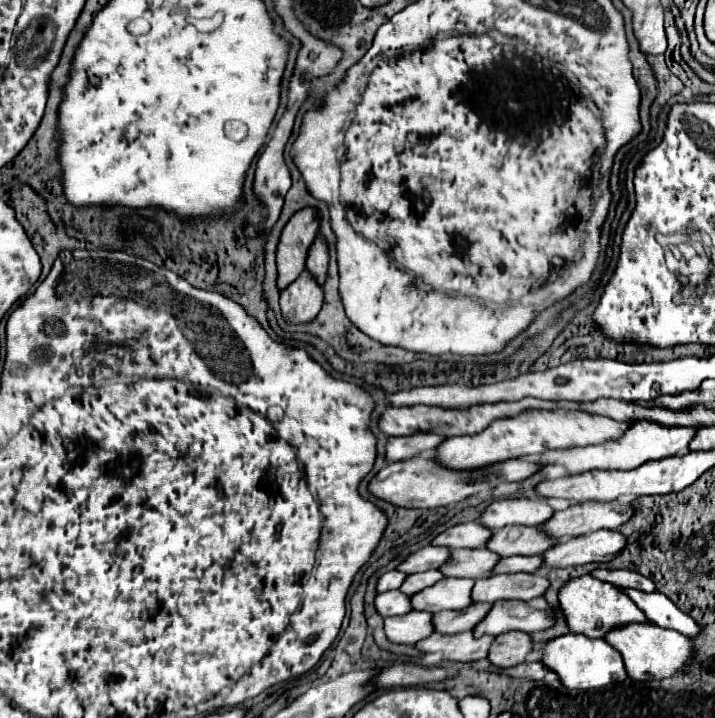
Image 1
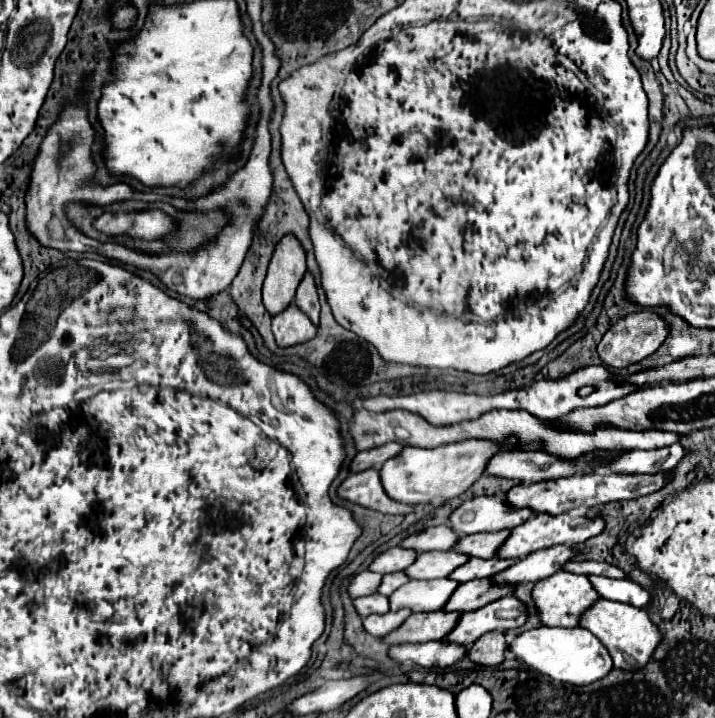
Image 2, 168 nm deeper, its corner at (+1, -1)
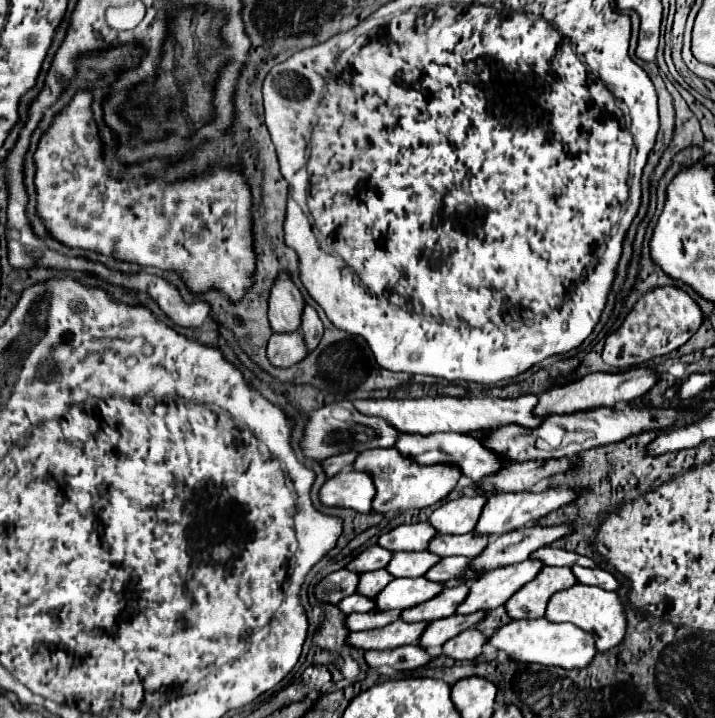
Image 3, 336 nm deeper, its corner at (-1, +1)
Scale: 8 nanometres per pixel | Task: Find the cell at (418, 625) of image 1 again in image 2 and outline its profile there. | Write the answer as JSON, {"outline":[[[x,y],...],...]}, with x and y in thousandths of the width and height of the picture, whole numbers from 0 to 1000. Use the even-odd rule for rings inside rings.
{"outline":[[[554,850],[554,852],[534,855],[534,858],[531,855],[515,858],[509,861],[509,875],[526,889],[537,889],[545,883],[545,877],[554,877],[557,872],[562,872],[573,855],[576,855],[573,850]]]}

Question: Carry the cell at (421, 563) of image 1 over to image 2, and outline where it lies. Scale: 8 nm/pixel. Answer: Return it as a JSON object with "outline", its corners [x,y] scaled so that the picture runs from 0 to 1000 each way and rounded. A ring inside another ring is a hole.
{"outline":[[[545,763],[537,772],[531,772],[520,786],[517,794],[529,797],[529,799],[545,799],[545,797],[559,797],[568,794],[579,780],[585,777],[582,766],[571,766],[571,763]]]}

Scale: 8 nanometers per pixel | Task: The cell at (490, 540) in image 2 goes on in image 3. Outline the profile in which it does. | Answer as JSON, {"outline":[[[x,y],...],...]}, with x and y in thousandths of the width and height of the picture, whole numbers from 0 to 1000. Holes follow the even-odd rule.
{"outline":[[[613,744],[607,752],[601,752],[599,769],[607,769],[610,774],[652,774],[666,777],[683,758],[683,747],[663,747],[663,744]]]}

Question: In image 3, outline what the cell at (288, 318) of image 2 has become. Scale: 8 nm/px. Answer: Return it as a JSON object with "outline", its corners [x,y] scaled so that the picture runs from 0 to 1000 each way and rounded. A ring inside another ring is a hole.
{"outline":[[[420,462],[406,465],[380,465],[375,474],[372,496],[383,513],[406,513],[425,501],[428,479]]]}

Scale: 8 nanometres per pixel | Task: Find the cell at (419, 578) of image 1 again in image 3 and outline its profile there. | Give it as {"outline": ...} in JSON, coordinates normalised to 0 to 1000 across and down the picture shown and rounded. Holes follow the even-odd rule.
{"outline":[[[537,791],[529,797],[506,797],[503,802],[506,808],[501,808],[501,827],[517,833],[523,833],[545,808],[551,808],[551,802],[545,802]]]}

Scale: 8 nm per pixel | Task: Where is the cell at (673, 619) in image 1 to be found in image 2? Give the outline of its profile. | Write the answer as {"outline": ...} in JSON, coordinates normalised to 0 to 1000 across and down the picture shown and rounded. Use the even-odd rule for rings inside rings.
{"outline":[[[825,802],[828,816],[836,822],[836,827],[848,836],[884,841],[890,847],[906,847],[912,841],[912,830],[906,822],[901,822],[895,813],[884,808],[862,808],[848,802]]]}

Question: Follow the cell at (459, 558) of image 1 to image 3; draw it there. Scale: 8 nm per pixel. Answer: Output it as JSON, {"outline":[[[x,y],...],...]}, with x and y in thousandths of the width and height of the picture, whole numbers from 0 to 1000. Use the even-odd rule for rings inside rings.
{"outline":[[[590,766],[590,769],[551,769],[551,780],[545,780],[545,786],[540,786],[540,794],[551,805],[559,805],[559,802],[585,805],[585,802],[593,802],[613,780],[615,780],[615,774],[607,774],[596,766]]]}

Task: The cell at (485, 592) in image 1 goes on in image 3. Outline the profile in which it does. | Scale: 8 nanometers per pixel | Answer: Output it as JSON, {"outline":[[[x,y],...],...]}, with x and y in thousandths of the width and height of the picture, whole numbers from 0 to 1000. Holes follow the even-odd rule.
{"outline":[[[638,813],[627,816],[618,822],[618,827],[601,833],[596,841],[585,841],[579,847],[562,850],[562,861],[568,866],[604,866],[615,861],[627,861],[638,852],[638,844],[655,830],[655,816],[652,813]]]}

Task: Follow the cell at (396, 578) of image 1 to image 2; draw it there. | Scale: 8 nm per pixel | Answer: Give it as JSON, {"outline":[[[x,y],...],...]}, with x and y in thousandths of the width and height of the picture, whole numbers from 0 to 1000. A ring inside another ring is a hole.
{"outline":[[[501,797],[498,802],[490,805],[490,830],[492,833],[501,833],[501,830],[515,830],[515,827],[523,827],[529,825],[529,816],[531,816],[531,799],[526,797]]]}

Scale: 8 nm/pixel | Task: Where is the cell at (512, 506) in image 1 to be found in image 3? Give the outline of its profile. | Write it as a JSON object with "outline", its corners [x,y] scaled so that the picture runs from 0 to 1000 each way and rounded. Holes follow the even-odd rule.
{"outline":[[[646,691],[610,708],[599,727],[615,744],[655,744],[663,738],[677,708],[677,691]]]}

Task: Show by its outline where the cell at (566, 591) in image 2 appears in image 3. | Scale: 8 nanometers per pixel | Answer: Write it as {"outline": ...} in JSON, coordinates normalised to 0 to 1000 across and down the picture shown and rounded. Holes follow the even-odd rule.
{"outline":[[[761,788],[747,808],[733,813],[710,833],[705,847],[713,861],[758,861],[769,830],[780,822],[803,816],[806,811],[808,808],[797,791]]]}

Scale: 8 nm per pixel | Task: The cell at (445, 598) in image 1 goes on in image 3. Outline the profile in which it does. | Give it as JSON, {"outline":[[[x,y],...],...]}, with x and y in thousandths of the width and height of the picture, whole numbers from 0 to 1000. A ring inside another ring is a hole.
{"outline":[[[551,805],[534,825],[529,825],[529,830],[523,833],[523,841],[529,841],[526,850],[565,850],[565,847],[576,847],[582,841],[590,841],[607,833],[618,822],[621,822],[621,813],[604,811],[599,805]]]}

